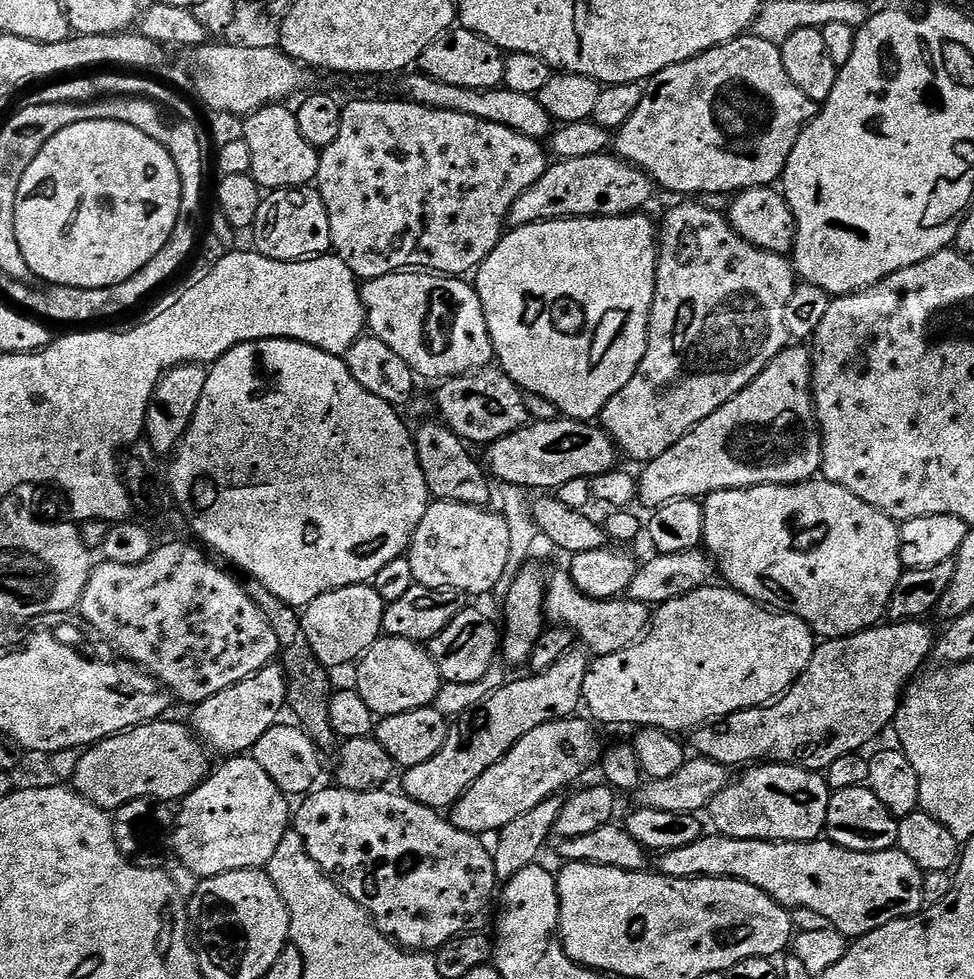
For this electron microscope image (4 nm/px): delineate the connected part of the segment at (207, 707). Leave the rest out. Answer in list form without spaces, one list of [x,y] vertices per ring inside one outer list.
[[[279,663],[267,664],[261,672],[250,678],[214,694],[214,698],[206,698],[201,704],[191,709],[190,727],[201,744],[213,753],[248,754],[252,747],[280,719],[280,711],[285,711],[288,703],[288,677]]]

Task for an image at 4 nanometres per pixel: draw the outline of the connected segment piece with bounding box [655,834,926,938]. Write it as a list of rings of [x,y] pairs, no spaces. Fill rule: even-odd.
[[[719,834],[701,835],[698,842],[690,846],[678,846],[678,850],[659,853],[655,871],[661,876],[675,880],[691,880],[698,876],[706,878],[726,878],[741,880],[758,890],[762,890],[772,900],[783,904],[789,910],[805,908],[816,916],[821,916],[825,925],[831,926],[845,938],[859,938],[907,916],[917,916],[924,911],[922,882],[924,873],[906,854],[896,848],[885,852],[851,852],[839,848],[827,838],[819,840],[739,840]]]

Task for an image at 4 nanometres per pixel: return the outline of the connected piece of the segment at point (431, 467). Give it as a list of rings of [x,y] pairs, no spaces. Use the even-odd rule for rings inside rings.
[[[435,423],[424,424],[414,432],[418,462],[422,466],[422,474],[426,474],[429,497],[433,501],[449,500],[459,504],[473,504],[475,508],[491,505],[492,492],[484,481],[485,469],[476,465],[475,458],[468,453],[469,445],[455,436],[443,423]]]

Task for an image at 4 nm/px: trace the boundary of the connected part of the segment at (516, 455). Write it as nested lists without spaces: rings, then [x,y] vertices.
[[[567,418],[529,422],[522,430],[495,440],[487,452],[487,471],[491,475],[493,472],[500,479],[501,485],[513,484],[528,490],[555,490],[562,486],[562,482],[574,482],[574,478],[606,474],[617,467],[616,456],[618,457],[616,444],[603,428],[592,422]]]

